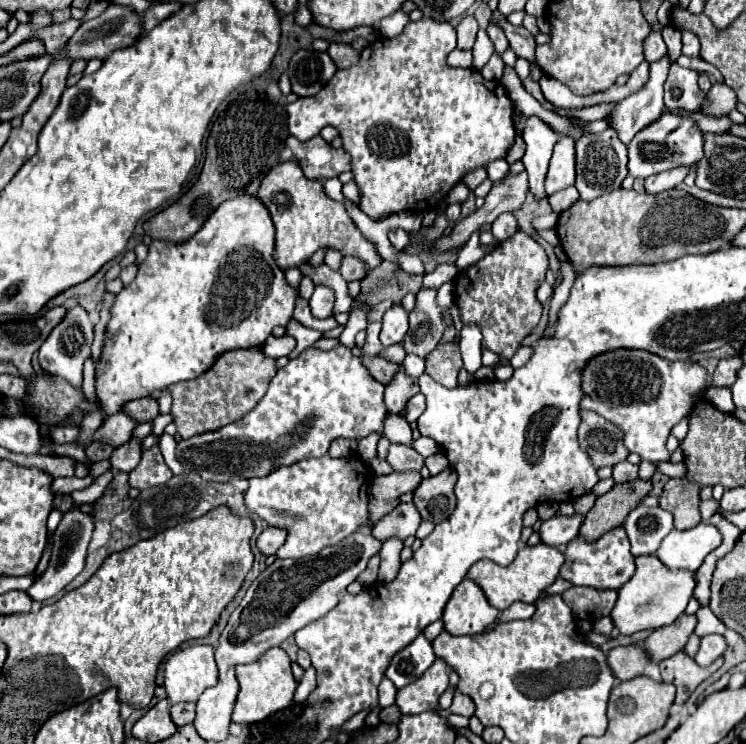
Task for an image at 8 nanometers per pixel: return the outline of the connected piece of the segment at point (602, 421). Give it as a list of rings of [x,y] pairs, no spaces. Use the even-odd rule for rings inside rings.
[[[582,410],[580,416],[582,422],[578,428],[578,442],[596,468],[616,466],[628,458],[630,452],[622,442],[624,432],[620,432],[616,424],[588,410]]]

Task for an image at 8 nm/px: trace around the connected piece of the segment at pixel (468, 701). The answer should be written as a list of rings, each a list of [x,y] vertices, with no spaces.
[[[456,692],[456,694],[454,694],[454,702],[452,702],[452,706],[448,708],[448,716],[450,716],[450,714],[460,714],[460,716],[466,716],[466,718],[474,716],[474,702],[472,702],[472,698]]]

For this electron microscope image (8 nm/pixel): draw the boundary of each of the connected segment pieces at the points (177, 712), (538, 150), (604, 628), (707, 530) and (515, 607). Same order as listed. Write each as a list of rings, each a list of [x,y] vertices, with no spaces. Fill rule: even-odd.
[[[174,704],[172,706],[172,720],[176,726],[182,726],[182,724],[192,724],[194,720],[194,712],[196,712],[196,704]]]
[[[530,116],[522,138],[526,142],[526,154],[522,162],[528,172],[528,188],[536,200],[542,200],[548,196],[544,192],[544,178],[552,156],[552,148],[560,136],[550,126],[546,126],[540,118]]]
[[[604,616],[604,618],[598,618],[592,622],[592,630],[598,632],[598,634],[604,634],[604,636],[610,636],[614,626],[612,626],[612,618],[610,616]]]
[[[700,522],[690,530],[672,530],[660,544],[656,556],[672,570],[696,572],[704,558],[722,544],[722,534],[714,524]]]
[[[514,602],[510,608],[506,608],[502,612],[502,622],[508,622],[508,620],[526,620],[526,618],[532,618],[536,612],[536,606],[534,604],[524,604],[524,602]]]

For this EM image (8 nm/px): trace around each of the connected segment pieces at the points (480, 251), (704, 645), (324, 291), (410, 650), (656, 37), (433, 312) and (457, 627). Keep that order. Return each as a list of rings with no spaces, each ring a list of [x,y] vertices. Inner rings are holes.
[[[479,231],[474,232],[468,242],[464,244],[464,248],[462,248],[462,252],[458,254],[458,260],[456,260],[458,270],[466,270],[468,266],[476,264],[478,260],[482,260],[486,256],[486,250],[480,244],[479,235]]]
[[[708,634],[708,636],[702,636],[700,648],[698,648],[694,660],[700,666],[710,666],[718,656],[724,654],[724,650],[726,650],[724,636],[720,636],[720,634]]]
[[[316,286],[308,304],[314,318],[328,318],[334,306],[334,290],[328,286]]]
[[[420,634],[416,636],[416,640],[412,644],[408,644],[404,650],[400,650],[388,670],[386,670],[386,678],[390,678],[394,682],[394,686],[400,690],[412,682],[416,682],[432,664],[434,664],[436,656],[432,650],[432,644]]]
[[[652,30],[648,38],[644,38],[644,58],[646,62],[656,62],[666,54],[666,44],[662,40],[662,34],[658,30]]]
[[[424,286],[416,294],[416,306],[408,312],[408,318],[410,330],[404,338],[404,348],[410,354],[426,358],[426,354],[438,346],[444,330],[448,328],[444,310],[436,302],[436,288]]]
[[[464,580],[452,592],[442,614],[444,630],[452,636],[482,634],[498,616],[498,610],[486,600],[484,592],[472,582]]]

